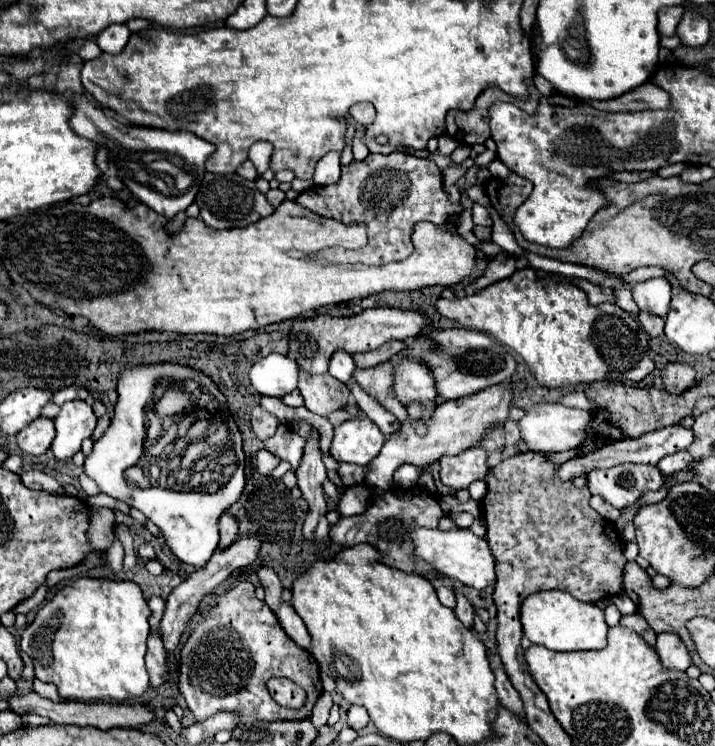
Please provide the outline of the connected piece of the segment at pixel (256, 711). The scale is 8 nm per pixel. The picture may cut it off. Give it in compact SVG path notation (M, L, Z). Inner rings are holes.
M239 582L225 592L219 598L219 604L209 612L207 620L187 640L181 650L177 686L197 720L205 720L221 710L239 710L243 714L243 720L239 722L243 724L255 720L275 722L309 718L323 692L315 658L283 632L271 608L257 600L251 582ZM191 656L195 658L191 660ZM271 676L285 676L303 686L303 690L307 690L305 706L301 710L279 706L265 686Z

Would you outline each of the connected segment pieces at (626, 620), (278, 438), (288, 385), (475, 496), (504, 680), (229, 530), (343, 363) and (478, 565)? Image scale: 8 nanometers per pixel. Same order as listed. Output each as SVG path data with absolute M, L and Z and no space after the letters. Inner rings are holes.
M639 612L621 616L621 622L619 622L619 624L625 626L625 628L635 630L639 636L643 636L643 640L645 640L649 646L655 646L655 632L651 630L651 626L647 624L647 620L645 620Z
M281 424L277 428L277 432L265 440L265 448L269 452L273 452L275 456L279 456L281 460L289 462L293 466L293 470L297 470L301 454L303 454L303 444L305 440L301 440L301 436L289 426L289 424Z
M273 352L253 364L249 378L259 394L281 398L297 388L299 364L283 354Z
M485 479L473 482L469 486L469 493L471 499L481 501L487 493L487 484Z
M497 666L497 668L493 670L493 674L495 674L495 684L493 684L493 686L495 686L495 690L497 690L497 696L499 696L501 706L505 706L505 708L509 708L511 712L515 712L517 716L523 716L523 718L525 718L521 696L519 696L519 692L513 688L513 684L511 684L511 680L507 678L503 666Z
M225 512L221 516L221 522L219 522L219 530L221 530L221 542L219 542L219 548L217 550L225 550L233 544L235 536L237 536L237 530L239 530L239 524L237 524L237 518L231 516L229 512Z
M343 350L333 352L331 364L329 364L329 374L333 378L337 378L339 382L347 384L351 380L351 376L353 376L353 370L355 370L355 362L347 352L343 352Z
M419 528L413 536L415 544L415 556L431 562L443 576L459 580L471 588L485 588L495 582L495 556L487 544L485 538L475 536L469 528L465 530L451 530L443 532L439 528L429 530L429 528Z

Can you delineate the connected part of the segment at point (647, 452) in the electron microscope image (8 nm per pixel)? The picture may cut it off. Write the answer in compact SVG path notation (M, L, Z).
M667 426L667 428L661 428L661 430L655 430L655 432L649 432L649 434L643 434L639 438L627 438L627 440L617 440L613 444L607 444L583 458L577 458L577 460L569 460L565 464L559 466L557 470L557 476L561 476L561 480L573 480L575 476L581 476L581 474L589 474L591 470L595 468L611 468L611 466L617 466L617 464L627 464L627 462L639 462L639 464L657 464L663 456L667 454L675 454L679 450L687 450L691 446L691 440L693 440L693 432L687 430L687 428L681 428L681 426Z

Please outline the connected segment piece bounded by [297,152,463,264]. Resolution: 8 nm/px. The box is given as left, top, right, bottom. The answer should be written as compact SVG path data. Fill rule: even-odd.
M391 152L387 156L369 154L361 162L353 160L351 164L341 168L341 178L335 184L311 186L309 190L299 194L297 202L323 218L339 220L345 226L349 226L349 224L367 226L367 236L369 236L369 246L371 246L371 264L385 264L385 262L395 262L395 260L407 258L413 252L409 248L409 238L411 238L413 226L417 222L427 220L433 224L445 224L451 214L463 212L461 202L457 202L457 204L449 202L449 198L443 190L443 176L441 176L441 170L437 168L437 164L429 158L417 158L417 156L405 154L405 152Z

